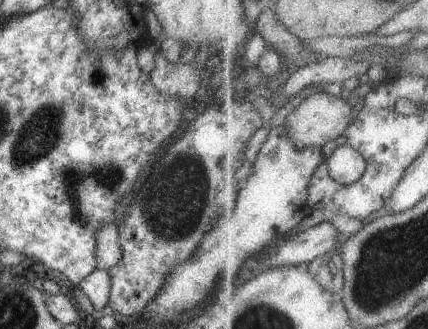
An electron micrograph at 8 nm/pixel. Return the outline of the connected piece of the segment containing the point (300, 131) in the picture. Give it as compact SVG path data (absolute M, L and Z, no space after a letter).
M319 92L309 96L286 118L286 125L291 135L301 146L321 146L324 148L329 142L338 140L354 125L358 116L354 115L353 102L328 92Z

